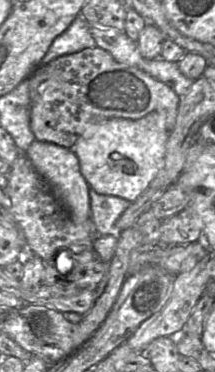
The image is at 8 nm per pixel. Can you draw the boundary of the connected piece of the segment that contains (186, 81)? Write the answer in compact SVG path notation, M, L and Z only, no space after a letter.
M143 57L138 68L170 85L179 96L185 95L194 82L180 71L178 62L167 61L163 58L146 59Z

